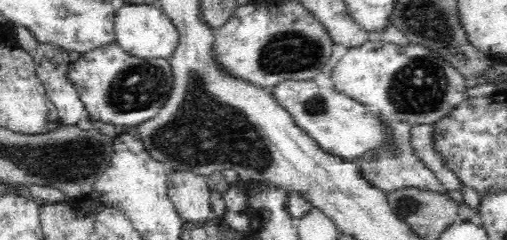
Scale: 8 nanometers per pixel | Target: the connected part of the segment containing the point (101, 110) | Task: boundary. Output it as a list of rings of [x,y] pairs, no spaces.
[[[114,40],[80,53],[68,71],[69,80],[76,86],[91,121],[126,127],[152,121],[165,106],[174,87],[172,66],[166,58],[133,56]]]

